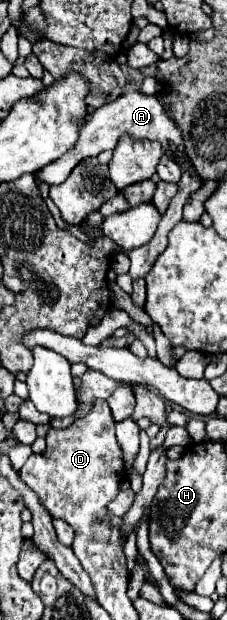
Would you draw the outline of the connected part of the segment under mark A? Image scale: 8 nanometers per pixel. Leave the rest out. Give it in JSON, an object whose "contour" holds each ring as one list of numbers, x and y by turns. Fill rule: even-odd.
{"contour":[[138,90,134,92,126,92,120,98,116,98,114,102,108,102,104,106,100,106,98,110,94,110,94,116,90,116,90,120,80,128,80,140,76,142,76,146,72,150,68,150,64,156,60,156,60,160,48,164,48,168,42,168,40,172,36,172,36,178,48,186,60,184,64,182,72,168,84,160,84,158,92,158,98,156,104,150,114,150,118,140,122,136,130,136,134,140,138,138,148,138,148,140,158,140,162,142,164,152,170,156,170,142,174,142,178,146,178,150,184,154,184,146,182,146,182,132,176,126,176,122,166,114,166,108,162,106,162,102,156,96,144,96]]}

